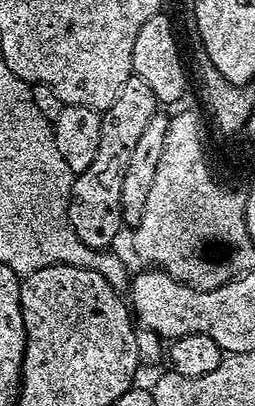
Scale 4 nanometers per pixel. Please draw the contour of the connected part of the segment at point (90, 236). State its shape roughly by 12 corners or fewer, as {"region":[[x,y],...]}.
{"region":[[142,79],[103,110],[98,155],[72,178],[68,221],[91,249],[125,228],[122,179],[158,111]]}

